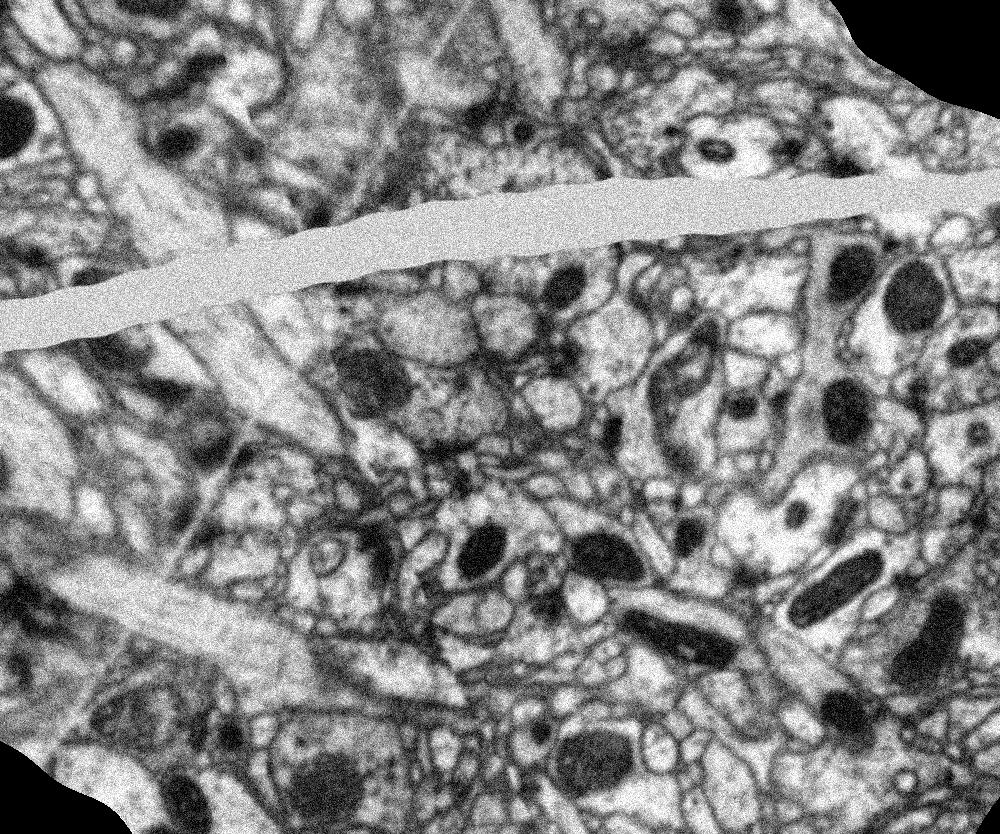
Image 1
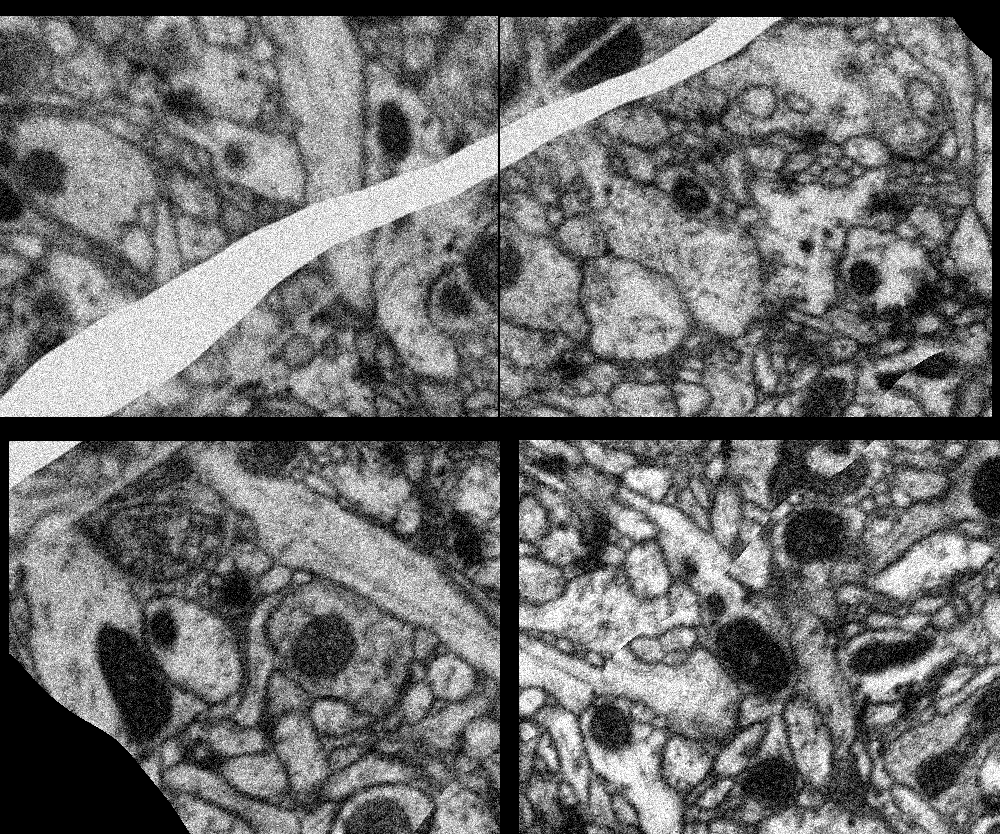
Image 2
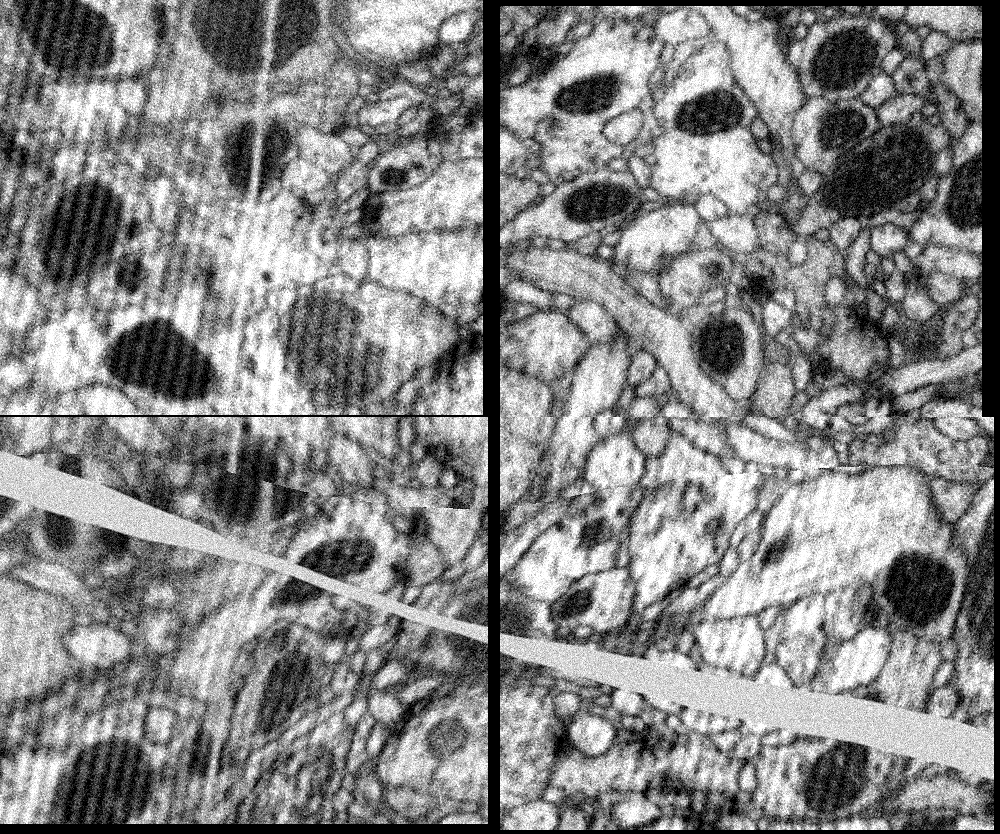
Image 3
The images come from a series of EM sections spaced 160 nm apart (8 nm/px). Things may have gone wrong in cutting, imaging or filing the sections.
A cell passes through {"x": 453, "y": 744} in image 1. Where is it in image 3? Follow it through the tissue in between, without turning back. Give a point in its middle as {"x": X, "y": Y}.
{"x": 593, "y": 735}

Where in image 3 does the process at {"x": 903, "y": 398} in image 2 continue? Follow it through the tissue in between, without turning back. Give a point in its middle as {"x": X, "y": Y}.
{"x": 656, "y": 238}

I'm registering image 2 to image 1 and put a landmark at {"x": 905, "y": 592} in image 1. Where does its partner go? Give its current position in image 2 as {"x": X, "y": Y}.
{"x": 960, "y": 688}

